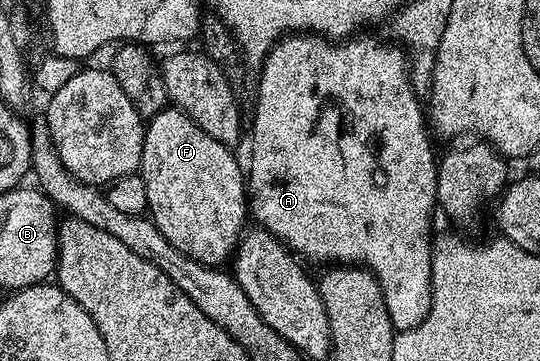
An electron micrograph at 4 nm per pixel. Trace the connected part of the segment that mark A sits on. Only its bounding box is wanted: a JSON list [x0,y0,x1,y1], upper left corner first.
[247,34,438,332]

